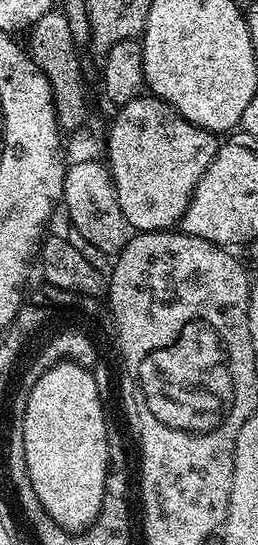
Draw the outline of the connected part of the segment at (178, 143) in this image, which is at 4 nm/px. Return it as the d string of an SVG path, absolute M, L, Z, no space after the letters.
M138 96L132 98L127 105L120 107L116 113L117 115L114 116L113 123L109 122L107 126L105 153L107 155L109 175L113 177L115 192L119 196L119 208L123 208L123 216L129 221L130 227L137 232L144 232L146 230L167 230L176 227L178 223L180 223L181 217L185 214L187 204L193 199L193 193L199 184L199 180L203 176L203 172L209 167L211 160L215 156L215 152L219 145L218 135L212 134L210 130L204 130L195 124L191 124L171 104L167 104L161 98L152 96Z

